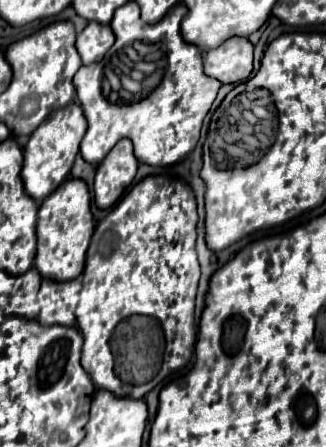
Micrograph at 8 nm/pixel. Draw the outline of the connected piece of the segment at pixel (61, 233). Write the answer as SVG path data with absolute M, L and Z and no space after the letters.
M69 178L53 194L49 194L41 208L37 220L37 256L35 268L43 278L53 278L55 282L67 282L77 278L85 266L85 252L93 236L93 214L91 196L83 180Z

